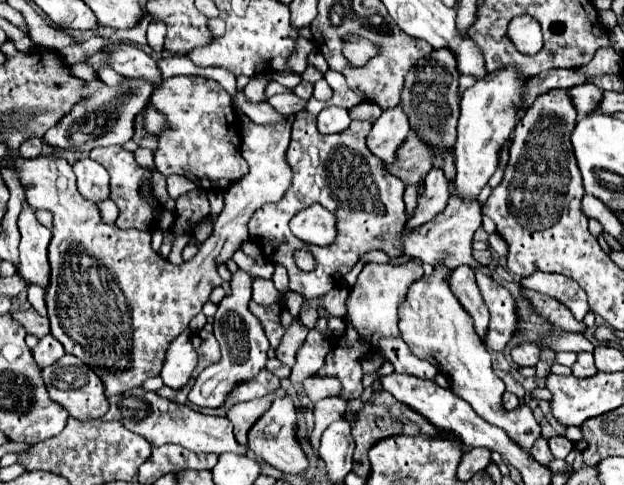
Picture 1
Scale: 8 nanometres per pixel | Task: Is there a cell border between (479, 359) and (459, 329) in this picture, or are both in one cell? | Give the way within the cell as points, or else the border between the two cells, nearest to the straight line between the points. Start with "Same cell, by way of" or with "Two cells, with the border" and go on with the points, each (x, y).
Same cell, by way of (464, 344)

